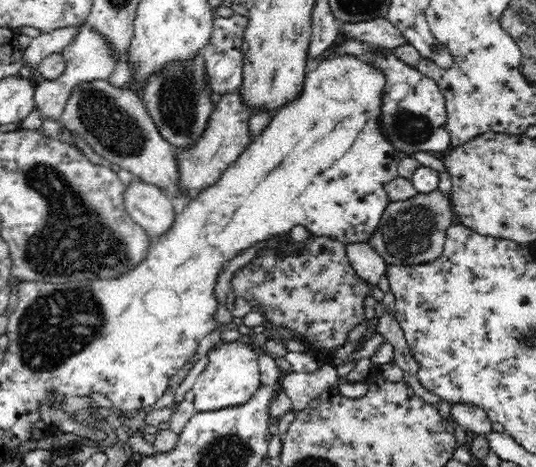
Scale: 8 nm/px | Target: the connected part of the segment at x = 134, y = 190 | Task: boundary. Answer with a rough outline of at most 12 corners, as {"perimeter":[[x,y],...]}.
{"perimeter":[[134,179],[124,187],[130,218],[149,237],[166,234],[177,214],[162,189]]}

